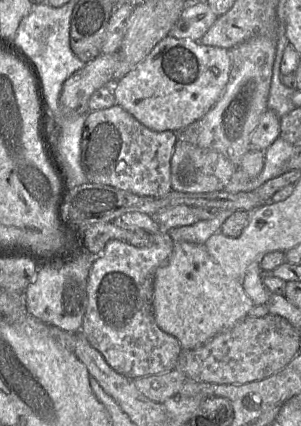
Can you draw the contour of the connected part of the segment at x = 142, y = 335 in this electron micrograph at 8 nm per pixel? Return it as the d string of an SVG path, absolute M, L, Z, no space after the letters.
M161 230L153 235L153 241L146 247L136 247L121 240L110 240L103 252L94 258L87 282L88 305L83 318L81 332L93 348L98 350L106 362L118 373L135 379L157 375L176 369L182 350L179 341L164 332L155 322L152 297L156 270L167 263L174 248L168 232Z

